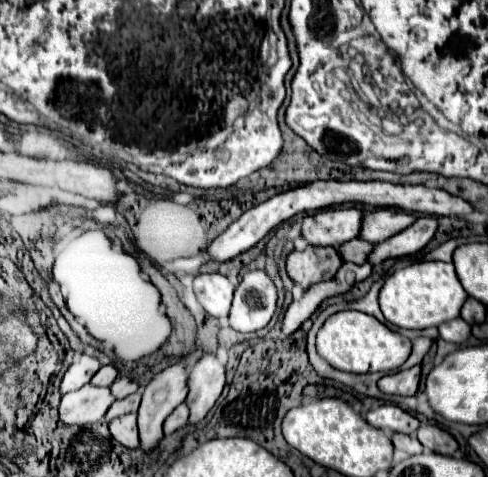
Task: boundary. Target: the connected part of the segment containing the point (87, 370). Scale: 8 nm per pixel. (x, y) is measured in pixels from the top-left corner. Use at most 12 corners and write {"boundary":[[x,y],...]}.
{"boundary":[[77,356],[63,376],[61,394],[85,386],[99,368],[97,358]]}

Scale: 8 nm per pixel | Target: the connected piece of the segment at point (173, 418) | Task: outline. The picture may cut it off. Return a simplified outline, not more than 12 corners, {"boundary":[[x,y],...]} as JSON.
{"boundary":[[185,402],[165,420],[165,434],[187,426],[189,410]]}

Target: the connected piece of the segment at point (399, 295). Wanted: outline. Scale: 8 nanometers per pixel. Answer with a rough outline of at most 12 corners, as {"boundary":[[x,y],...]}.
{"boundary":[[445,262],[385,280],[379,306],[397,328],[457,318],[467,292]]}

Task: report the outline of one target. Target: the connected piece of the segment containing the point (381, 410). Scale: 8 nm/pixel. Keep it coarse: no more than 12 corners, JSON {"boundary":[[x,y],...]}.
{"boundary":[[395,404],[367,412],[385,432],[413,434],[419,420]]}

